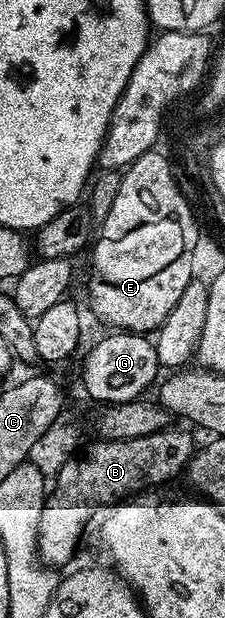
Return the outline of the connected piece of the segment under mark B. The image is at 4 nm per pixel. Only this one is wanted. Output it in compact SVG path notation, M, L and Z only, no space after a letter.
M170 427L168 429L161 430L160 433L152 433L151 435L139 435L139 439L127 439L126 441L106 441L104 439L93 439L93 442L86 447L82 453L74 452L70 455L66 461L63 463L62 467L55 476L55 483L57 483L57 490L53 494L48 494L47 500L42 504L40 513L37 517L37 548L35 550L36 556L39 558L40 564L45 567L53 567L49 565L65 565L73 557L73 552L77 549L77 544L81 541L81 532L89 525L89 520L97 513L97 508L100 505L105 505L104 507L112 506L114 503L124 502L126 499L132 498L134 495L140 494L137 493L140 491L144 485L157 485L160 481L165 481L168 477L173 476L175 473L179 472L186 466L189 458L193 456L195 452L195 444L185 433L180 433L176 427Z

